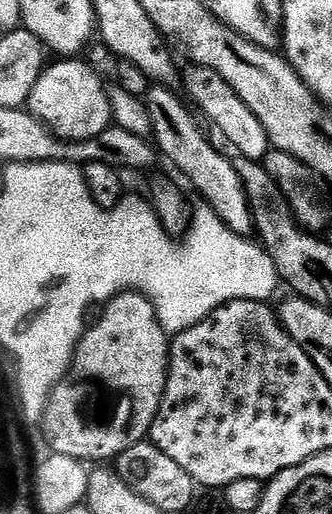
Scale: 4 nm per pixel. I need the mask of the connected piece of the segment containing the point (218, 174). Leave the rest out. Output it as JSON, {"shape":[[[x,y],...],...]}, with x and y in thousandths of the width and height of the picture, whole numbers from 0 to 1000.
{"shape":[[[458,169],[446,175],[440,202],[467,288],[479,296],[485,290],[530,319],[533,333],[548,342],[566,344],[569,356],[614,381],[614,391],[627,397],[617,401],[651,414],[657,426],[669,426],[669,434],[693,442],[693,449],[705,449],[723,461],[756,463],[765,453],[759,411],[747,401],[744,375],[717,333],[690,307],[675,307],[614,268],[614,259],[602,253],[605,237],[599,233],[590,237],[578,230],[581,214],[551,195],[542,198],[530,185],[527,179],[491,169]]]}

